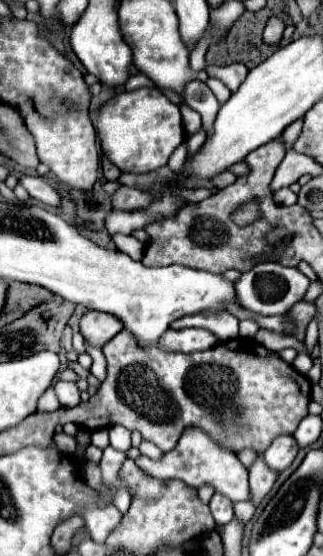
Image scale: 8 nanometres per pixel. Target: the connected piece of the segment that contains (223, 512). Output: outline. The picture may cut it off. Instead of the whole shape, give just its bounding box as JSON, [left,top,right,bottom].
[210,493,234,525]

